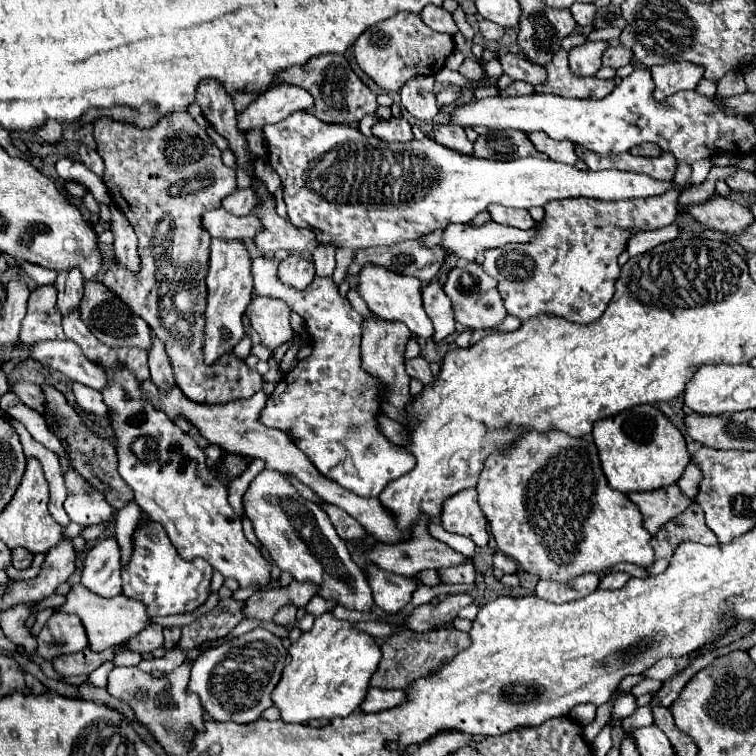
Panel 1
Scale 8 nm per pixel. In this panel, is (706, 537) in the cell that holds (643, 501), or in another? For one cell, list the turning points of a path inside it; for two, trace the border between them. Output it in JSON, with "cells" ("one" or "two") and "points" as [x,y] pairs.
{"cells":"two","points":[[651,536],[656,536],[666,523],[669,523],[675,516],[680,515],[693,502]]}

